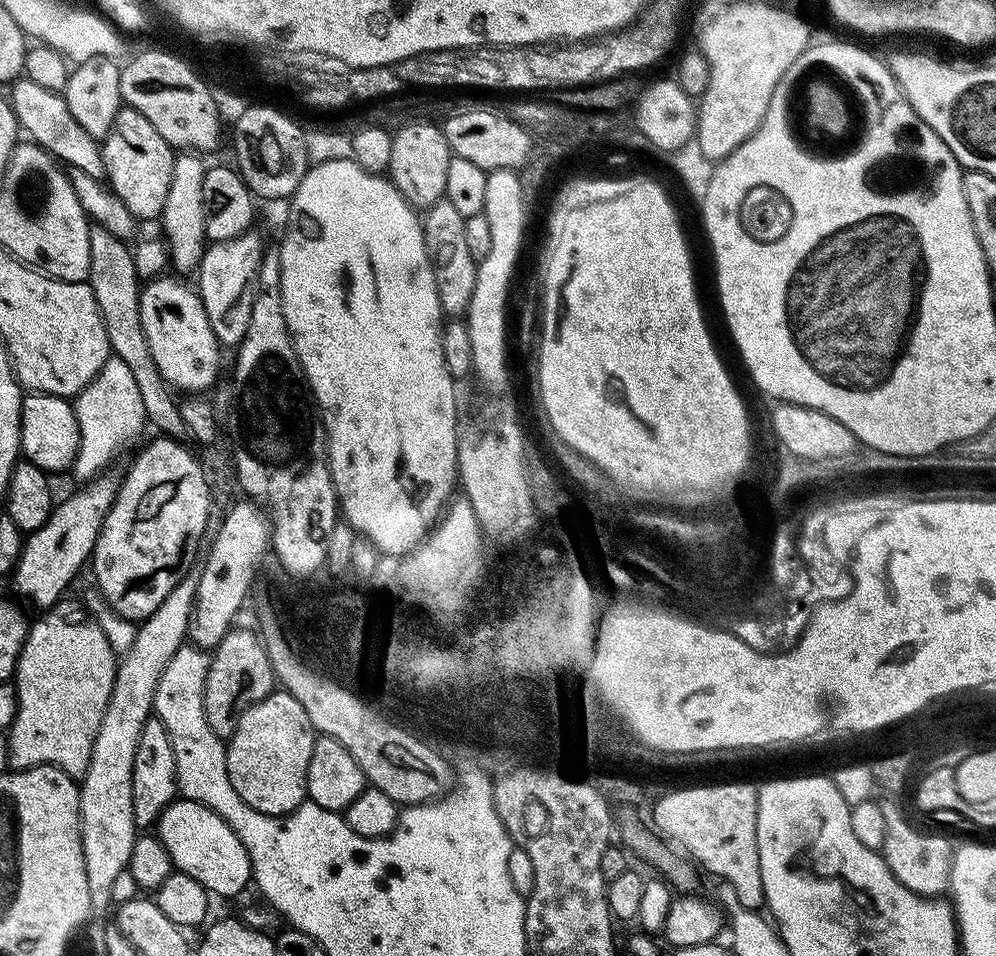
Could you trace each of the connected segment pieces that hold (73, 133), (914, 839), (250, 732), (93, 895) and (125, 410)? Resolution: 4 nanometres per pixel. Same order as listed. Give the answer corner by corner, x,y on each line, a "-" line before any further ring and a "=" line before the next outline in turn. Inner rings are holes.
27,78
11,81
10,103
15,123
24,127
24,132
31,143
45,148
57,160
69,169
77,168
90,178
105,179
104,153
101,145
82,126
78,126
74,114
70,114
70,106
66,106
63,95
54,90
46,90
46,86
38,86
38,82
30,82
=
892,804
883,805
886,834
882,855
888,868
915,896
940,898
949,891
952,878
954,844
944,836
923,836
916,828
904,821
904,816
=
274,690
266,698
256,704
251,704
238,718
238,726
232,739
227,741
228,777
238,790
238,798
246,802
254,810
267,816
286,816
300,804
305,803
308,794
308,767
310,754
314,750
317,733
312,727
310,718
306,718
306,710
298,698
294,698
283,690
=
189,570
184,577
166,594
166,602
154,610
137,627
134,642
119,657
114,678
114,690
110,694
110,702
106,706
106,714
102,718
102,726
98,726
98,738
94,738
94,750
90,754
90,766
79,781
80,786
80,837
82,838
82,854
86,866
86,886
90,886
90,906
92,916
98,918
110,908
110,885
118,879
118,874
128,871
130,850
134,850
134,842
138,829
134,822
134,750
138,750
138,738
142,734
142,726
153,715
156,707
156,691
158,682
178,649
185,647
188,635
188,623
194,606
194,594
198,590
199,571
=
109,355
98,374
75,397
74,407
78,418
80,445
74,465
74,473
80,482
91,482
105,471
104,468
127,444
132,444
146,428
142,397
134,383
134,374
117,356

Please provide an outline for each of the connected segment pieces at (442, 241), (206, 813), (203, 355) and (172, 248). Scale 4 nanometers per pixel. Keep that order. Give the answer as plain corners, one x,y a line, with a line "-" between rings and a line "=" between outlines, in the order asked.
443,199
431,204
423,213
424,241
430,249
432,269
436,272
438,302
445,317
460,318
465,315
473,298
477,260
470,258
466,247
466,222
453,203
=
177,798
160,815
154,825
155,835
160,837
166,854
170,854
175,871
202,882
213,897
236,896
252,880
252,863
246,848
234,830
214,810
193,800
=
161,274
157,276
155,280
147,281
147,283
139,289
140,317
142,318
142,330
146,334
146,346
150,346
150,355
152,355
154,363
158,366
158,374
162,374
162,378
168,383
169,388
175,390
177,393
184,392
180,394
204,394
207,393
207,388
220,376
220,351
222,351
222,345
220,339
214,334
214,326
210,326
210,318
206,318
204,303
197,289
193,287
191,283
188,285
187,282
184,281
187,279
181,278
179,275
168,275
169,274
=
191,150
175,153
174,170
170,174
170,190
166,194
166,206
160,211
159,219
164,220
163,239
168,245
170,264
177,273
195,273
206,249
206,202
202,202
202,182
206,179
209,165
203,155

